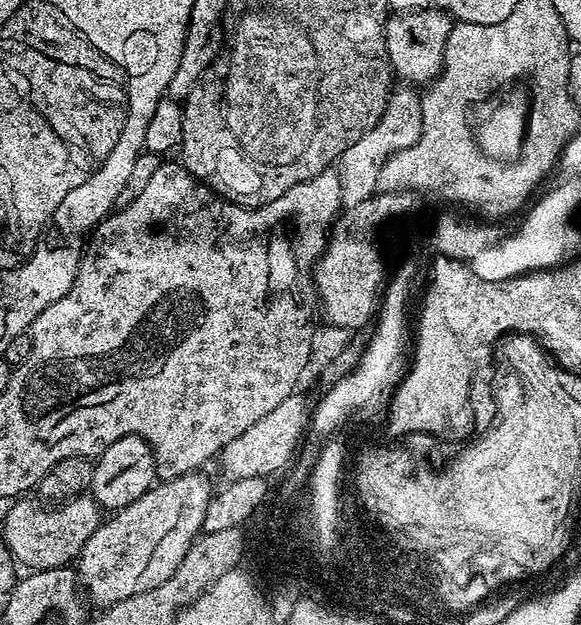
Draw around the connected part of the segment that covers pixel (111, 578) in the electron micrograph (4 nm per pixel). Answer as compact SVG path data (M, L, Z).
M203 471L187 472L173 480L160 480L138 502L119 509L97 526L78 555L78 575L87 599L101 609L134 594L162 586L186 558L186 550L201 535L206 508L214 487Z

